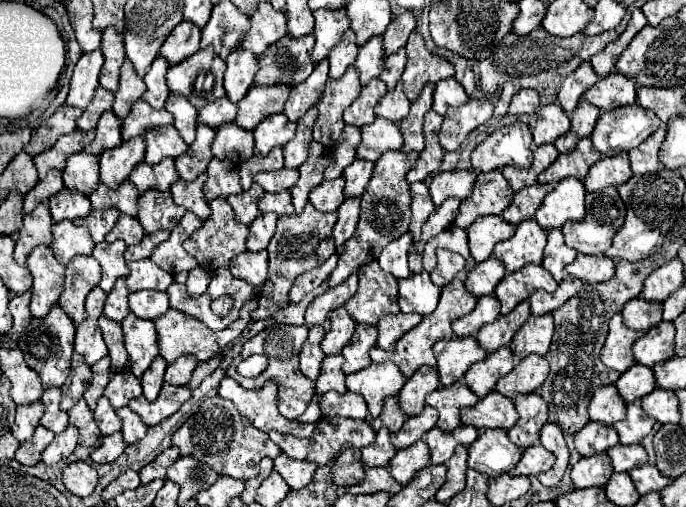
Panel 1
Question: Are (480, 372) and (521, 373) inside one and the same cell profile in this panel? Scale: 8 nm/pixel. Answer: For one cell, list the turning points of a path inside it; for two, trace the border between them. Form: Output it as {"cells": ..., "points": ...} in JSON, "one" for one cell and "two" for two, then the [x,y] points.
{"cells":"two","points":[[495,389],[498,380],[500,380],[500,378],[503,378],[504,376],[506,376],[506,374],[509,374],[512,371],[516,358]]}

